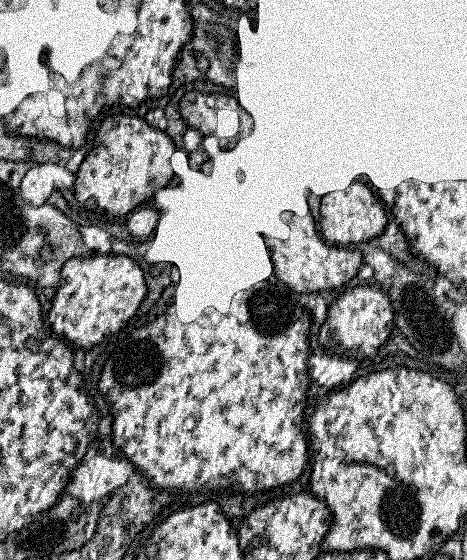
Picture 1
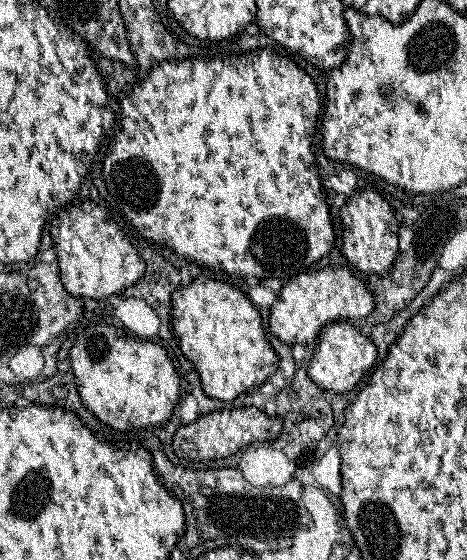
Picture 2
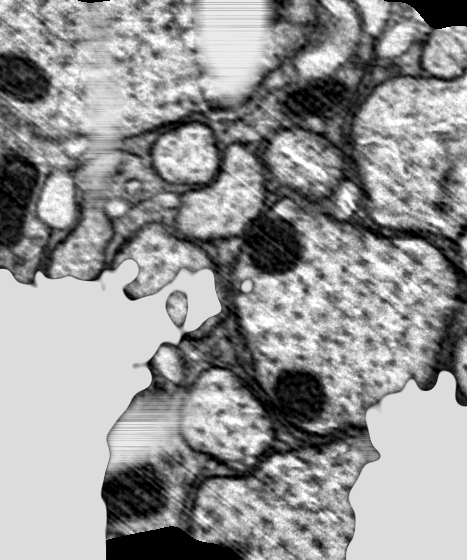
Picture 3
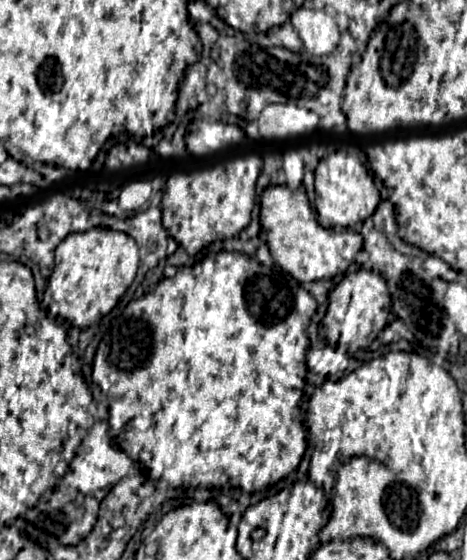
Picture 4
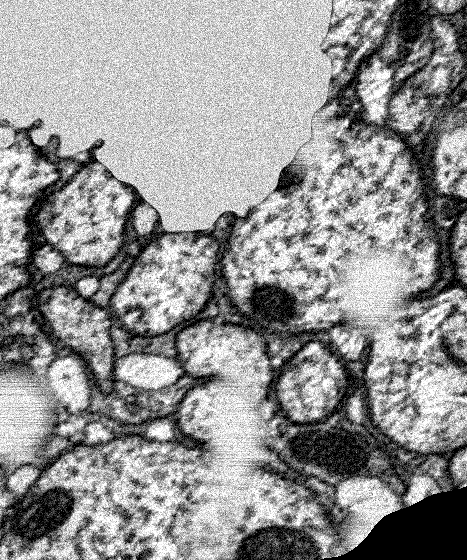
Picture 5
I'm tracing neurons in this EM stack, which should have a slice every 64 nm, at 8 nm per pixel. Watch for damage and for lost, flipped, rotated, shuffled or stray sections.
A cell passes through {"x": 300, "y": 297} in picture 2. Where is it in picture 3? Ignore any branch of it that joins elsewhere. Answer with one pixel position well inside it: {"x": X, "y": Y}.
{"x": 224, "y": 209}

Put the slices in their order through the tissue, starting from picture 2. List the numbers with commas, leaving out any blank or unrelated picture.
2, 3, 4, 1, 5

